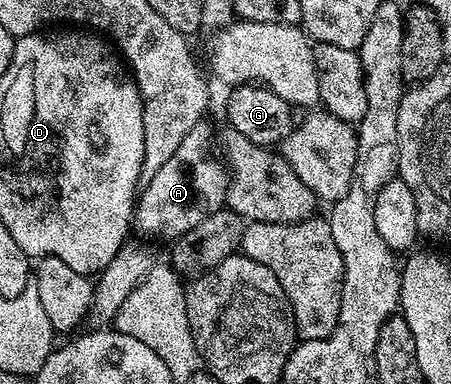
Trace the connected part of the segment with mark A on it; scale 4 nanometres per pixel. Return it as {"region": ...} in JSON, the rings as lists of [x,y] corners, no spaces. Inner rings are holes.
{"region":[[[202,120],[194,127],[190,127],[190,135],[178,143],[178,151],[158,167],[158,171],[153,177],[147,178],[146,184],[139,190],[136,207],[134,210],[134,229],[140,233],[145,233],[148,237],[169,237],[175,239],[181,237],[186,231],[198,227],[202,219],[206,219],[214,211],[225,208],[226,196],[228,193],[228,170],[219,160],[208,157],[208,148],[213,148],[214,133],[208,126],[207,120]]]}

